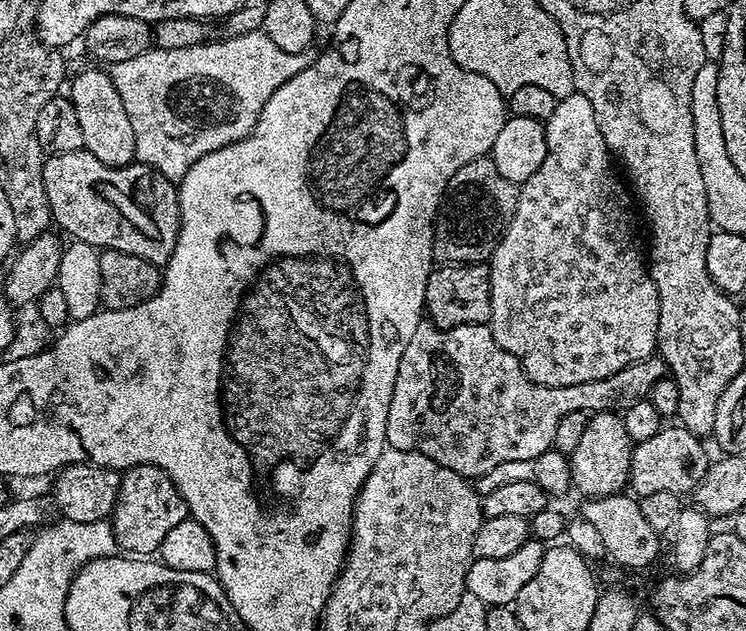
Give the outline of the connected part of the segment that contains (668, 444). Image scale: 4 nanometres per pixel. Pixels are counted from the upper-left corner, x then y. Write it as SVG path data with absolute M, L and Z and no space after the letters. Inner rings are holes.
M661 427L660 431L654 434L654 438L641 440L633 447L628 466L627 487L637 497L663 492L691 493L710 465L710 457L704 453L700 444L703 444L701 437L690 435L685 428Z

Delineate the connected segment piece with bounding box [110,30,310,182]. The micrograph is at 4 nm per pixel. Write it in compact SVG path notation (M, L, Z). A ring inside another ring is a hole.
M262 30L242 34L241 37L217 39L209 39L186 50L162 50L152 46L136 58L118 62L110 68L112 85L126 106L130 126L134 126L136 160L173 182L181 180L198 158L248 136L260 120L270 94L310 63L308 52L290 54L286 50L278 50L278 46L274 46Z

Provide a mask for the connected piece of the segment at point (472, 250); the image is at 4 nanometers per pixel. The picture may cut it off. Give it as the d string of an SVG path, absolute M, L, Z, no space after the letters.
M491 155L479 156L477 160L466 162L466 166L462 166L462 170L458 170L454 178L448 180L448 185L444 187L444 194L440 197L440 210L436 213L436 223L432 230L433 257L444 266L483 264L491 261L496 244L512 220L517 195L517 185L502 178L502 174L498 174Z

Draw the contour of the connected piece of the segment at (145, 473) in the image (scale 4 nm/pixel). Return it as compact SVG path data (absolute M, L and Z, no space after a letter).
M136 464L123 469L118 498L110 517L117 549L140 558L151 557L159 553L166 533L189 516L182 494L178 494L174 482L161 468L153 464Z

